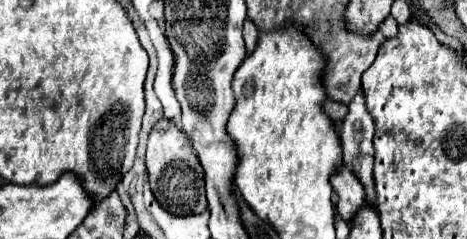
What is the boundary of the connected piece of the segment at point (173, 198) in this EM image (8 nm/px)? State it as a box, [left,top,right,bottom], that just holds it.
[147,120,207,216]

